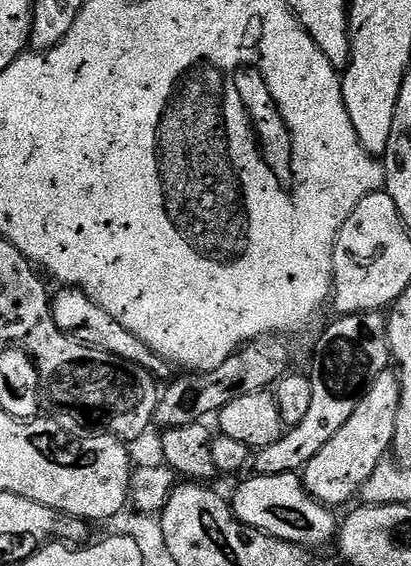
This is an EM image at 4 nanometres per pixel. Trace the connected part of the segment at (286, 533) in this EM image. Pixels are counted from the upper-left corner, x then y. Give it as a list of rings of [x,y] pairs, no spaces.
[[[280,473],[279,475],[251,474],[234,491],[232,506],[234,515],[244,525],[282,539],[286,543],[299,543],[307,549],[322,547],[336,535],[335,512],[324,503],[318,503],[306,492],[301,474]]]

